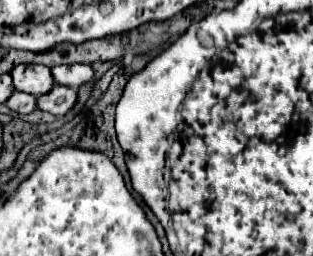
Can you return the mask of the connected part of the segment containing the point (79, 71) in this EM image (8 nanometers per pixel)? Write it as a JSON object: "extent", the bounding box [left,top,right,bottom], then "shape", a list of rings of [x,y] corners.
{"extent":[50,65,92,87],"shape":[[[58,65],[58,67],[50,67],[52,77],[56,83],[66,85],[66,87],[78,87],[86,81],[92,79],[92,67],[90,65]]]}

